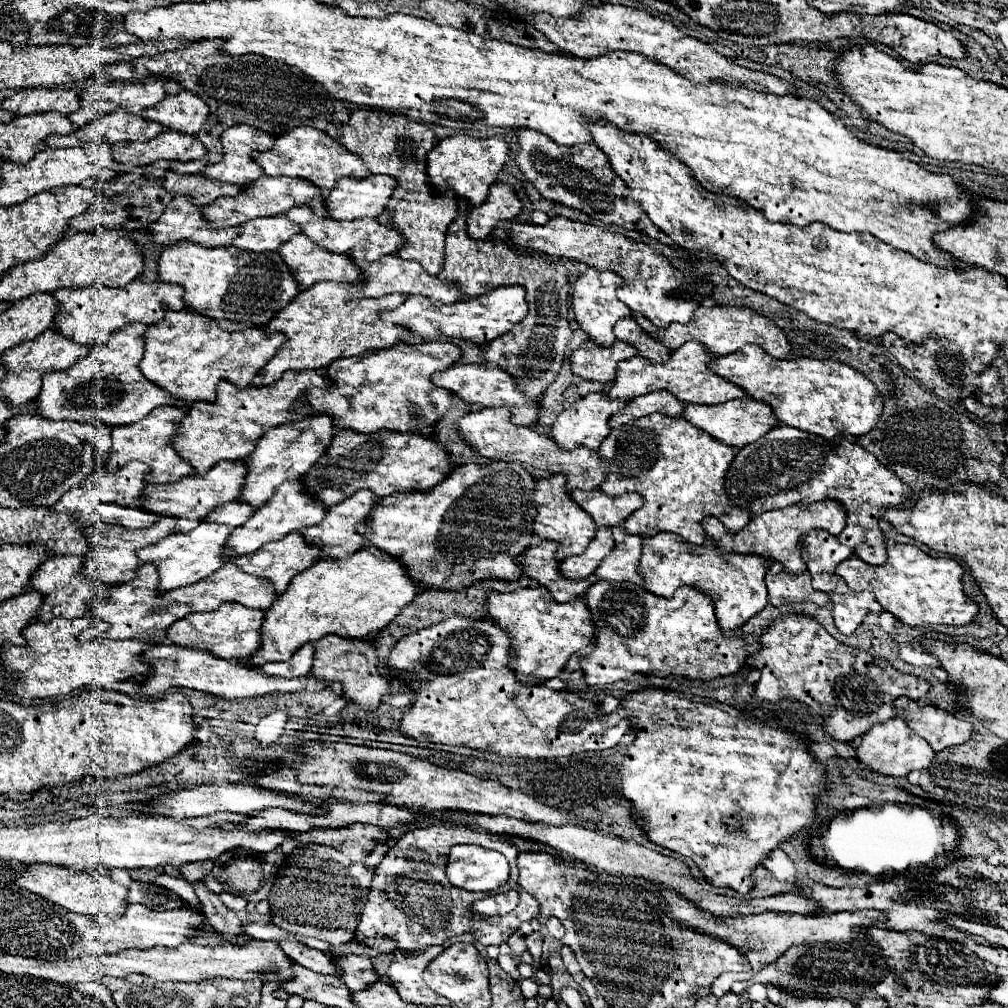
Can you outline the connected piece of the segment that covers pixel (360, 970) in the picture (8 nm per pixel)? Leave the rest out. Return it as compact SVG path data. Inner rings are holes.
M350 956L350 960L334 958L334 968L338 970L338 980L348 984L348 988L362 990L364 986L370 986L370 982L376 982L380 976L374 970L370 958L366 956Z

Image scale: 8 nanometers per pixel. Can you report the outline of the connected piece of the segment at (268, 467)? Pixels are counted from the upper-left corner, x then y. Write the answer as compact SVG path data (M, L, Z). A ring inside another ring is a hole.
M326 414L306 416L302 420L296 420L292 424L282 424L266 432L258 440L250 458L246 458L248 474L240 500L252 504L254 508L260 508L262 504L266 504L266 500L270 500L270 496L284 480L302 478L316 464L316 460L322 458L322 452L326 452L326 448L330 446L334 432L336 432L334 420L330 420L330 416Z

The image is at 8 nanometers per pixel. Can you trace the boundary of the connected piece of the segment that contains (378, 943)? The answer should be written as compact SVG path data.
M364 938L361 942L378 952L386 952L386 954L394 952L396 948L396 940L388 940L388 938Z

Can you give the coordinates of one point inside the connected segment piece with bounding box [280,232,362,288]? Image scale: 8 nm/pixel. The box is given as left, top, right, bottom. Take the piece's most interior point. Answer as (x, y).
(310, 264)

